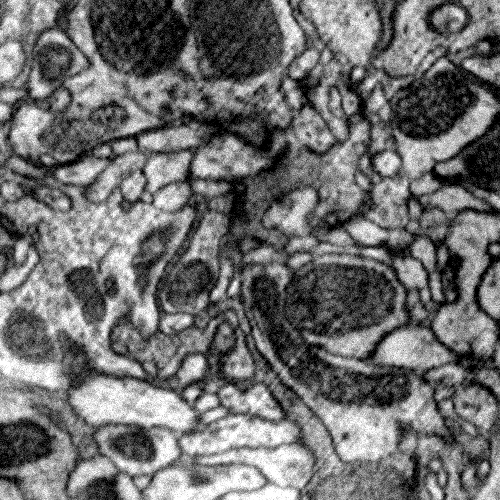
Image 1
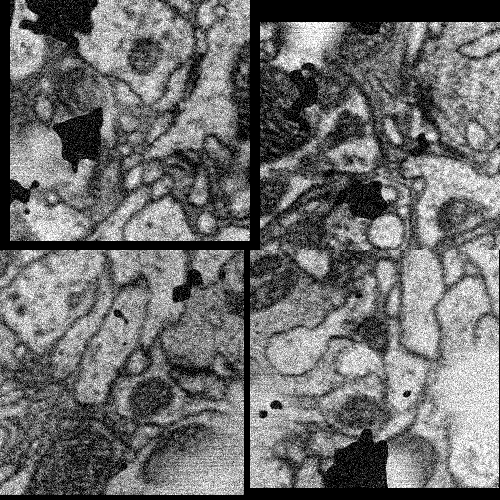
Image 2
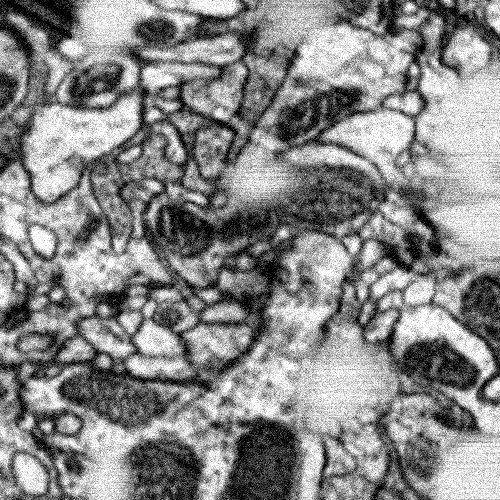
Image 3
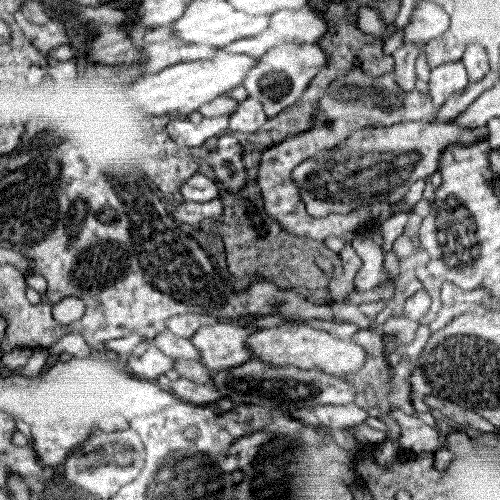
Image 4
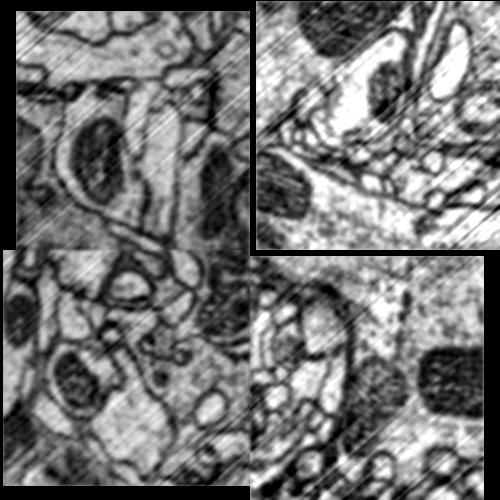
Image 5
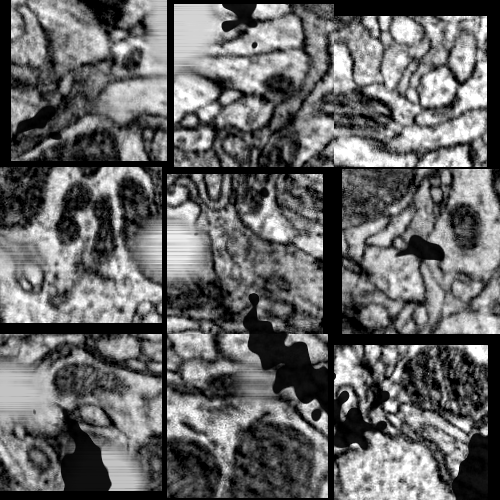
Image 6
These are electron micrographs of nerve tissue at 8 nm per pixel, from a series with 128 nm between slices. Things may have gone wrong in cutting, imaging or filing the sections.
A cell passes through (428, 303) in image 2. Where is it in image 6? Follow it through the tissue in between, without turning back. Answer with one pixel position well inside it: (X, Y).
(124, 102)

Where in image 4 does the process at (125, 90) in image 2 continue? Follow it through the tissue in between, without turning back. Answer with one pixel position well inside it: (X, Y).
(109, 423)

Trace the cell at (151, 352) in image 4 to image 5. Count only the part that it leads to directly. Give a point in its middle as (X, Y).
(310, 464)

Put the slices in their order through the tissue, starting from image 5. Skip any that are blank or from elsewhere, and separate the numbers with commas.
5, 3, 1, 6, 4, 2

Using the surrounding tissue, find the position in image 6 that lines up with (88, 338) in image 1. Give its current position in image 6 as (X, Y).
(74, 174)

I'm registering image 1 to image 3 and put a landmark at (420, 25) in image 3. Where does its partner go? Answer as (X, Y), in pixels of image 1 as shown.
(448, 450)

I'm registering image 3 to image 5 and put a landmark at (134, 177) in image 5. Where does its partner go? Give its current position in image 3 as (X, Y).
(318, 110)

